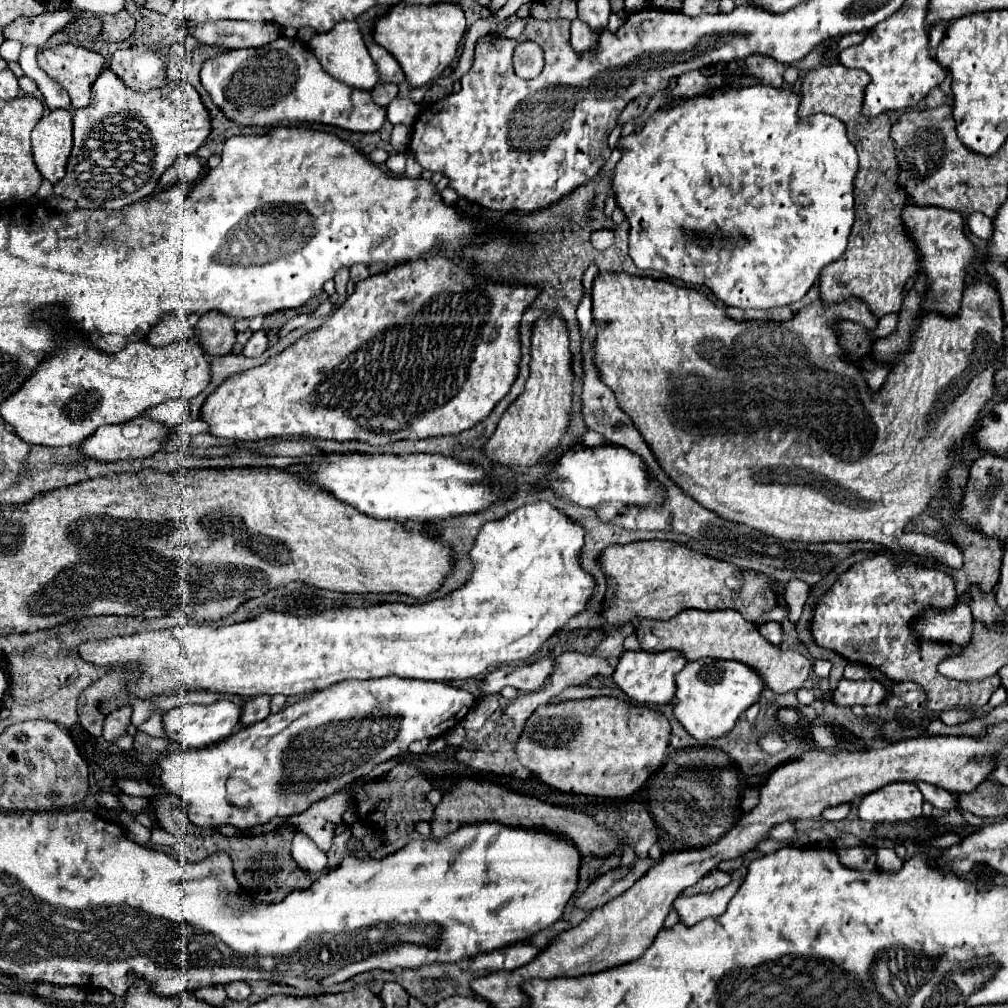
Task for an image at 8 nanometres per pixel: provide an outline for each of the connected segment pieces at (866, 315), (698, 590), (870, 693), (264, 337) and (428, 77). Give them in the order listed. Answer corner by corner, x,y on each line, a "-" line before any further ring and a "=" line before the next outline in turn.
600,273
594,279
592,287
592,313
594,323
598,327
594,357
596,367
604,383
616,391
616,399
620,407
632,417
636,429
644,435
644,441
654,451
658,463
666,469
666,473
680,485
692,499
696,499
702,507
716,511
720,517
748,525
764,535
782,539
782,541
800,541
800,543
848,543
848,541
872,541
886,547
896,543
896,537
902,535
908,521
918,519
922,513
930,509
930,503
944,499
950,491
948,471
952,467
964,467
966,471
974,465
972,459
962,459
962,447
966,433
976,425
980,411
994,397
998,385
994,383
994,375
1004,359
1004,313
1000,307
1000,295
992,285
976,285
966,287
962,293
962,305
956,315
940,315
934,311
922,311
922,303
926,299
928,281
926,273
918,273
918,281
914,289
906,295
900,311
898,331
894,331
886,339
874,339
870,357
878,363
886,363
890,367
884,385
878,391
870,391
864,367
860,361
852,361
844,349
840,347
840,331
836,329
838,319
852,321
868,331
876,329
876,317
870,315
868,307
858,299
844,301
840,305
824,307
820,299
810,303
808,307
794,313
790,321
732,321
724,315
724,309
712,303
702,291
694,291
688,287
678,287
670,281
636,277
626,273
=
636,541
606,547
600,555
608,577
604,617
610,625
624,625
632,619
670,619
684,609
738,609
748,621
778,607
778,583
768,575
738,569
732,563
708,557
674,541
=
842,679
838,683
838,689
834,691
834,703
836,705
846,705
846,707
854,707
854,705
878,705
886,699
886,687
878,681
866,679
866,681
848,681
=
260,329
244,345
242,355
246,355
246,357
258,357
258,355
262,355
266,351
266,347
268,347
268,333
264,329
=
398,3
388,15
380,17
374,25
374,39
400,63
410,87
424,87
436,81
456,57
460,41
466,33
466,17
460,5
404,5

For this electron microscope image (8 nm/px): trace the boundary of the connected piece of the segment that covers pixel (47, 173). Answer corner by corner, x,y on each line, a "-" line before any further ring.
50,111
32,131
32,151
38,171
50,183
66,175
66,161
72,151
72,113

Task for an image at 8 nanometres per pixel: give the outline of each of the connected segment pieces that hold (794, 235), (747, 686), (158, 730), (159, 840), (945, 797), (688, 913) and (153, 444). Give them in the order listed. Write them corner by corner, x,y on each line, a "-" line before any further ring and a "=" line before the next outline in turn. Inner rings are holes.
748,85
740,89
714,89
710,95
698,95
680,101
672,109
656,109
640,131
632,131
620,137
618,149
622,157
612,175
612,191
618,207
624,211
630,223
630,257
638,269
654,269
672,279
686,283
706,285
722,303
732,307
754,307
768,309
790,305
800,301
808,289
816,283
820,271
838,261
848,245
848,235
854,223
854,175
858,171
858,157
854,145
846,137
846,125
831,115
817,114
802,119
798,115
802,95
792,87
772,87
772,85
=
700,659
688,661
676,675
676,707
674,717
694,739
716,739
730,733
738,717
760,701
766,683
752,667
728,659
=
154,713
146,723
142,723
138,729
142,731
142,733
148,733
148,735
152,735
152,737
168,737
166,735
166,731
164,731
164,727
158,727
158,717
160,717
162,713
=
152,829
152,843
156,845
174,846
178,843
178,839
170,833
166,833
164,829
=
916,783
916,787
924,795
924,801
932,803
936,809
952,809
952,807
956,807
954,797
946,789
940,789
940,787
928,785
928,783
=
736,879
712,893
698,893
692,897
678,897
674,901
674,909
680,915
680,921
686,925
696,925
704,921
706,917
718,917
720,913
726,911
730,899
742,885
742,879
=
136,417
124,425
102,425
98,427
88,439
84,439
78,449
82,451
84,457
88,459
96,459
96,461
122,461
122,459
142,459
142,457
150,457
154,455
160,445
166,441
168,435
168,427
160,427
158,423
148,423
148,419
144,417
-
126,429
134,429
134,437
126,435

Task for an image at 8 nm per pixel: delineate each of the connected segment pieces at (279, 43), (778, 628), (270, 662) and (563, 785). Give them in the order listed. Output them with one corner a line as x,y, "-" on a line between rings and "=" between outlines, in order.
280,37
264,47
218,53
216,57
210,57
204,61
200,79
204,89
210,93
212,101
226,113
228,119
236,121
238,125
278,125
280,121
324,123
346,131
372,133
372,131
378,131
386,119
386,109
376,105
368,91
348,87
346,83
340,83
338,79
328,75
318,63
318,59
312,55
310,47
300,39
=
768,621
760,625
760,633
764,639
768,639
772,645
780,645
782,641
782,625
776,621
=
534,501
530,505
522,505
516,511
510,511
506,517
488,521
480,533
474,539
474,545
470,549
470,561
472,561
472,573
466,579
466,583
460,589
454,589
452,593
438,597
434,601
426,603
382,603
382,605
372,605
372,607
362,607
362,609
352,609
352,607
342,607
336,611
324,611
318,615
308,615
308,617
296,617
296,615
284,615
284,613
262,613
256,619
234,623
234,625
224,625
224,627
202,627
202,625
178,625
174,629
164,629
164,631
146,631
140,635
126,635
126,637
112,637
112,639
102,639
102,641
88,641
78,647
78,653
82,659
92,661
96,665
134,665
138,663
144,677
138,679
134,685
130,685
130,691
140,697
140,699
152,699
156,695
174,695
174,693
184,693
190,689
206,689
206,691
222,691
222,693
236,693
242,697
258,697
258,695
308,695
314,691
324,691
330,685
336,685
346,679
372,679
372,677
388,677
396,675
402,679
422,679
422,681
458,681
458,679
470,679
486,671
488,667
494,665
512,665
512,663
522,663
528,657
532,657
558,629
562,629
564,623
568,623
576,613
584,611
588,601
596,593
596,579
594,575
586,573
580,563
582,547
584,547
584,535
586,529
552,507
548,501
=
592,697
540,705
526,721
514,749
524,767
558,791
628,797
664,761
668,741
670,723
662,713
618,697

